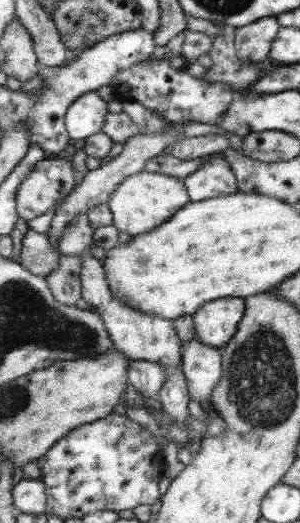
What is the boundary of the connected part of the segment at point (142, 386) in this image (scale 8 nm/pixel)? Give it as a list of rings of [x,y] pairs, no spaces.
[[[134,359],[130,363],[130,383],[139,395],[158,398],[166,381],[168,370],[162,364],[142,359]]]

